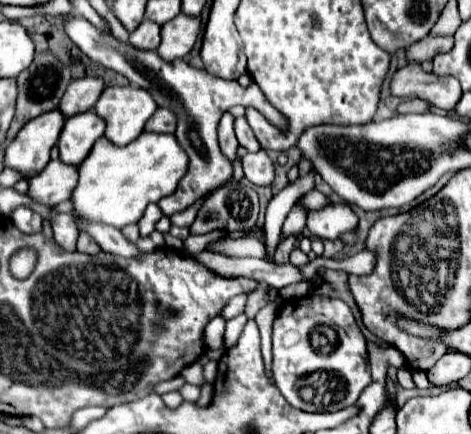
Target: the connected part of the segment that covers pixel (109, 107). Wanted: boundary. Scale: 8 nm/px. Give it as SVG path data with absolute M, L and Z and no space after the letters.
M129 84L105 88L93 110L105 120L105 138L115 146L125 146L143 132L157 104L147 90Z

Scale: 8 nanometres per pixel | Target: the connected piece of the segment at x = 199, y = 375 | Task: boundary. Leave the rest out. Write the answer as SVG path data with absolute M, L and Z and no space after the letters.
M199 362L189 364L189 366L181 372L181 376L183 376L185 382L189 382L189 384L195 384L195 386L201 386L201 384L203 384L203 368L201 368Z

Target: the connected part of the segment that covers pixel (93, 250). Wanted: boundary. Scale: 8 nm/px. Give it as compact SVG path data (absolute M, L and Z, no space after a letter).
M81 232L81 236L79 236L77 250L79 250L79 252L87 252L87 254L97 254L97 252L101 252L101 248L97 248L97 246L93 244L93 238L89 238L89 234L85 234L85 232Z

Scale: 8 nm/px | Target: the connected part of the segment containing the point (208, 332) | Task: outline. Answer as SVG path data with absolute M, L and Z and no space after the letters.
M215 316L215 318L205 326L205 346L207 346L209 350L225 348L223 334L225 334L225 320L223 320L221 316Z

